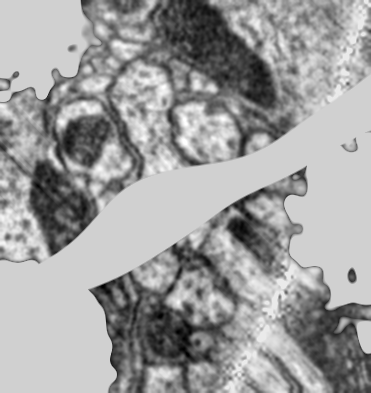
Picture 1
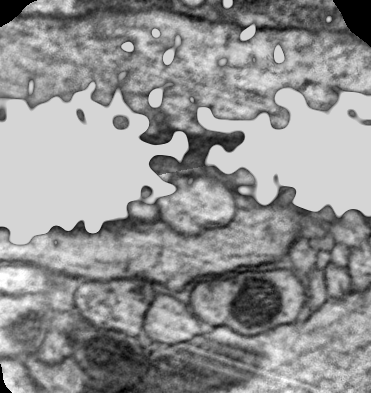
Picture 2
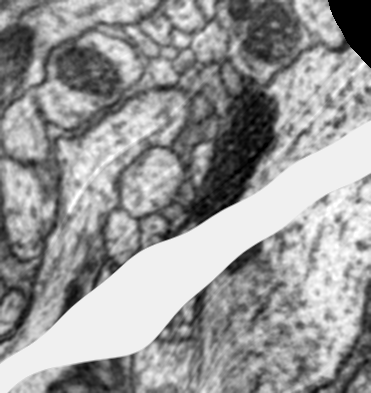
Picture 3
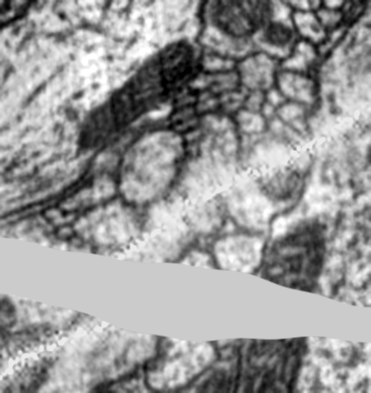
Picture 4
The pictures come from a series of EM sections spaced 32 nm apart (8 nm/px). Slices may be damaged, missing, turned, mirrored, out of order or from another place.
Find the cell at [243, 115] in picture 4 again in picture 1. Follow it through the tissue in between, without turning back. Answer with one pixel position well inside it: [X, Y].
[97, 83]

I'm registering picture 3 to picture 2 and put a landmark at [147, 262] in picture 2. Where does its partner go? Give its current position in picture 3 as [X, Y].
[76, 198]

